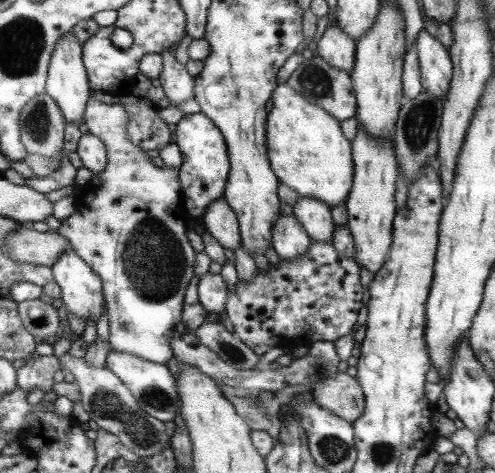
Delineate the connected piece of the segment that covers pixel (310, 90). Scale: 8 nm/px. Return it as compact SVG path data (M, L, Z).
M320 55L305 56L302 63L294 70L287 80L294 89L298 89L312 104L324 108L336 120L343 121L358 114L358 97L355 94L354 81L348 70L335 68Z

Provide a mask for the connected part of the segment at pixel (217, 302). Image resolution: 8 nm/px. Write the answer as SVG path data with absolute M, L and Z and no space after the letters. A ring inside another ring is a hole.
M204 274L199 280L197 286L198 298L200 304L207 310L213 319L218 320L219 312L224 310L228 288L220 274Z

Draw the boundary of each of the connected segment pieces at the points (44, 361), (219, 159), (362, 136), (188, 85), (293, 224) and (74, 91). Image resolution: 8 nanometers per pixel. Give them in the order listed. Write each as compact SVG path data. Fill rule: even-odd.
M55 355L30 357L25 365L16 370L16 386L28 393L34 388L41 388L44 392L48 392L55 383L52 379L54 373L61 369L62 365Z
M204 113L187 114L176 123L176 144L182 155L180 184L188 215L200 221L214 200L224 196L231 172L230 153L223 133Z
M362 123L352 144L355 147L355 178L351 194L347 198L347 228L355 243L355 259L360 260L360 267L376 275L387 262L392 247L392 222L396 216L396 178L398 178L398 164L394 152L388 142L382 142L380 136L372 136L368 128Z
M171 49L160 52L162 70L158 80L172 106L194 98L194 77L180 63Z
M282 215L275 221L272 230L272 248L279 258L294 260L306 255L311 247L311 238L308 237L303 225L294 215Z
M66 32L58 38L55 51L52 52L51 64L48 68L45 93L54 98L54 102L60 106L62 114L68 124L79 126L84 118L84 110L91 95L91 81L87 76L86 65L83 63L82 45L74 32Z

